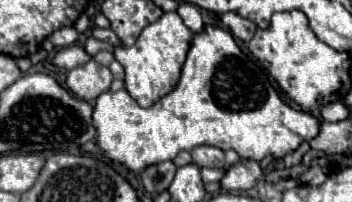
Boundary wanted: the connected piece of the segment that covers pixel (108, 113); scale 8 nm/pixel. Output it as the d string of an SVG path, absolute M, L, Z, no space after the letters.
M205 24L201 32L193 34L179 84L167 96L143 108L127 90L103 92L95 102L93 118L99 148L135 174L151 164L173 160L179 150L191 152L201 144L233 148L241 158L257 162L267 156L281 160L303 142L317 138L321 130L321 120L285 104L271 86L269 72L255 58L243 54L227 28L215 24Z

